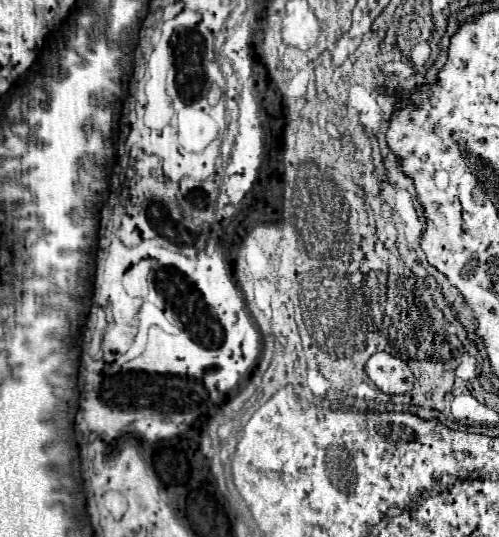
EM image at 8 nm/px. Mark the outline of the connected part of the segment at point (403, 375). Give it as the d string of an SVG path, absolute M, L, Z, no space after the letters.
M376 352L366 362L366 374L384 394L390 396L408 394L414 386L414 376L408 364L386 352Z

